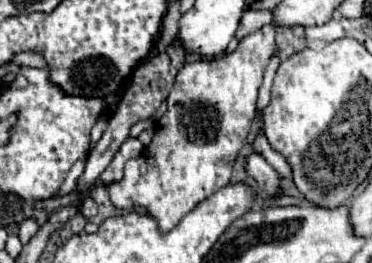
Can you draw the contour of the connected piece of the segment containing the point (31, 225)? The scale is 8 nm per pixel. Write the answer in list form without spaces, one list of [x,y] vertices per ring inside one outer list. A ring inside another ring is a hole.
[[[35,220],[21,222],[21,226],[19,226],[19,240],[21,240],[21,244],[27,244],[35,236],[37,230],[39,230],[39,224]]]

